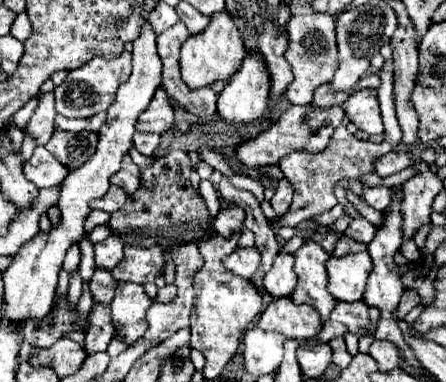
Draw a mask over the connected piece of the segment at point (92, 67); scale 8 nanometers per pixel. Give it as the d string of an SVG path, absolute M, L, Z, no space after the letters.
M123 51L121 57L115 59L103 59L103 57L93 57L85 65L71 69L65 77L65 81L55 87L55 101L57 101L57 113L63 117L91 117L97 111L107 111L109 105L113 103L113 97L117 93L117 87L127 81L131 73L131 53Z

